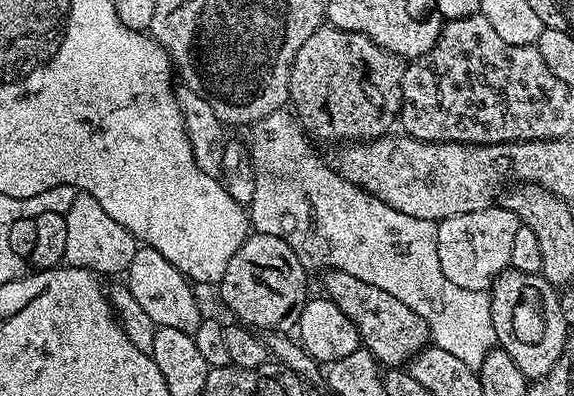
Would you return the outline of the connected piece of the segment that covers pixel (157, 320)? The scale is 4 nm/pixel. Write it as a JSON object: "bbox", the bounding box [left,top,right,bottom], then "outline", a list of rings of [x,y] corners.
{"bbox":[125,246,201,334],"outline":[[[139,246],[125,273],[125,283],[128,290],[137,298],[137,302],[144,308],[145,314],[153,318],[153,322],[160,328],[181,330],[194,334],[201,319],[199,300],[195,297],[196,289],[192,281],[169,262],[169,258],[157,254],[157,250],[146,246]]]}

